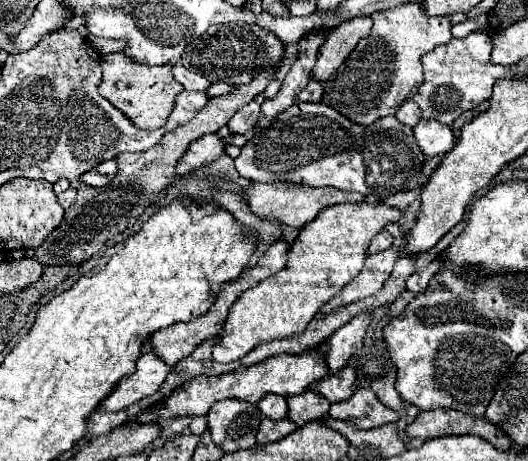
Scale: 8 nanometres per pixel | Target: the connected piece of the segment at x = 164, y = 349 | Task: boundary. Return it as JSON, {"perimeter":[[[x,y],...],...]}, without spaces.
{"perimeter":[[[223,288],[223,292],[219,292],[215,304],[203,316],[199,316],[191,322],[173,324],[171,328],[163,328],[163,330],[155,332],[151,336],[151,348],[167,364],[175,366],[179,360],[187,358],[201,342],[221,334],[229,308],[239,298],[241,292],[245,292],[245,290]]]}

